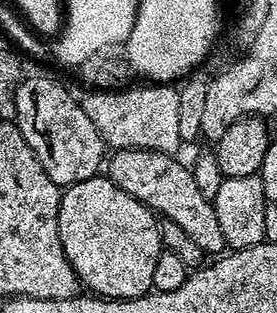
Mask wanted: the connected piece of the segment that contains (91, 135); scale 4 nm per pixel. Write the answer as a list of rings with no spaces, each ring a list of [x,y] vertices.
[[[27,76],[17,87],[16,107],[18,129],[40,160],[45,174],[59,188],[67,189],[99,174],[106,153],[105,141],[85,114],[81,102],[64,86],[48,77]]]

